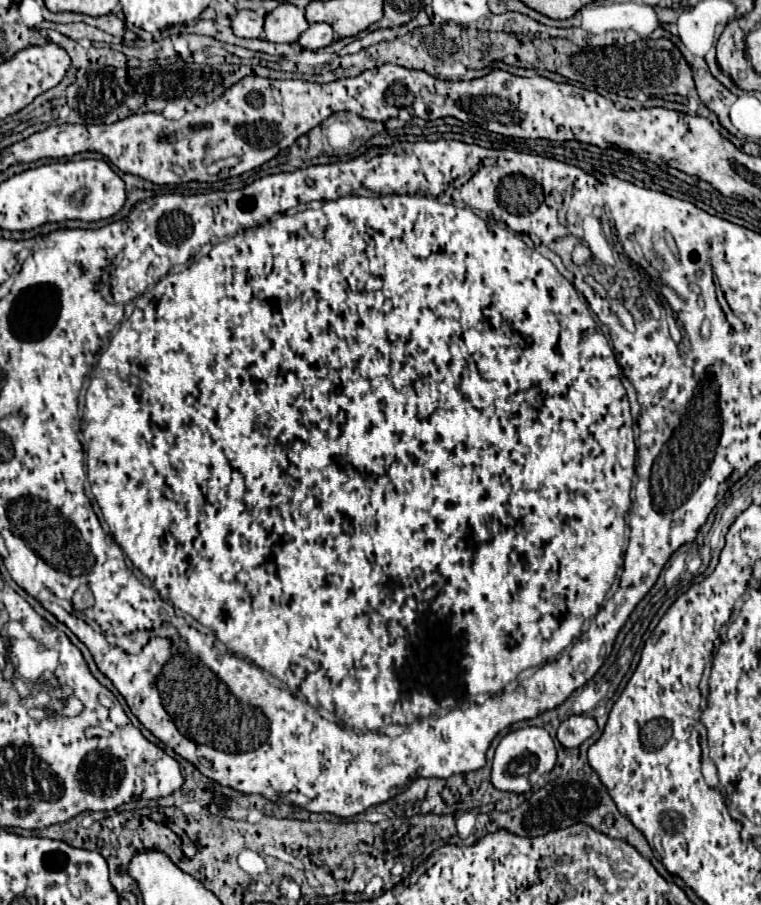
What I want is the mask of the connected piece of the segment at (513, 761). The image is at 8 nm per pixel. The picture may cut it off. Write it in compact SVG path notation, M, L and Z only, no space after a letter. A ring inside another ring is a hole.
M527 726L519 728L515 732L509 732L497 746L495 758L493 758L493 772L491 772L491 782L495 788L503 792L517 792L523 794L531 790L531 786L539 780L543 772L549 772L555 766L557 750L555 744L545 728L539 726Z

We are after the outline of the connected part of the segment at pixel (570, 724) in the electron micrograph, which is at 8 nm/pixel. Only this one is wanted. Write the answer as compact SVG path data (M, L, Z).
M573 714L567 720L561 722L559 730L557 730L557 738L565 748L577 748L581 746L587 738L597 734L597 722L591 716L585 714Z

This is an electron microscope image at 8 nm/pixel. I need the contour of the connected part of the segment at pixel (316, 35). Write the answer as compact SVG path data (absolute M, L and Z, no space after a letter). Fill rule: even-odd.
M311 24L309 30L305 30L303 36L299 38L299 44L307 50L319 50L333 44L333 40L335 40L335 32L329 24Z

